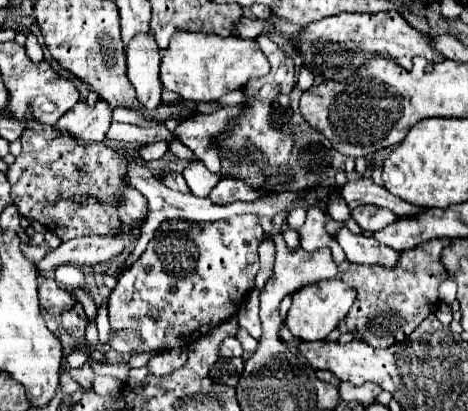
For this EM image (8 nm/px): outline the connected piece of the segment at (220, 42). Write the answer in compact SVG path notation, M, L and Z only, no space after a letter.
M178 31L170 37L170 45L164 51L160 65L160 81L164 89L196 103L216 101L222 95L244 87L248 79L264 77L266 73L270 73L270 63L256 39L244 39L238 35L218 37L214 33L190 31Z

